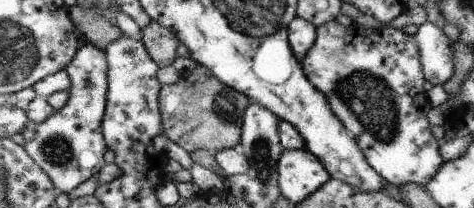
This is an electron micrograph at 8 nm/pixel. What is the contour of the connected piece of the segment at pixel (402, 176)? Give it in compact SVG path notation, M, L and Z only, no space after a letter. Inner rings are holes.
M337 20L320 25L317 31L317 39L302 61L303 73L326 94L335 117L339 117L347 132L358 142L367 162L391 185L429 183L445 162L425 117L427 95L423 93L424 70L415 37L393 27L367 29L363 26L359 32L355 32Z

